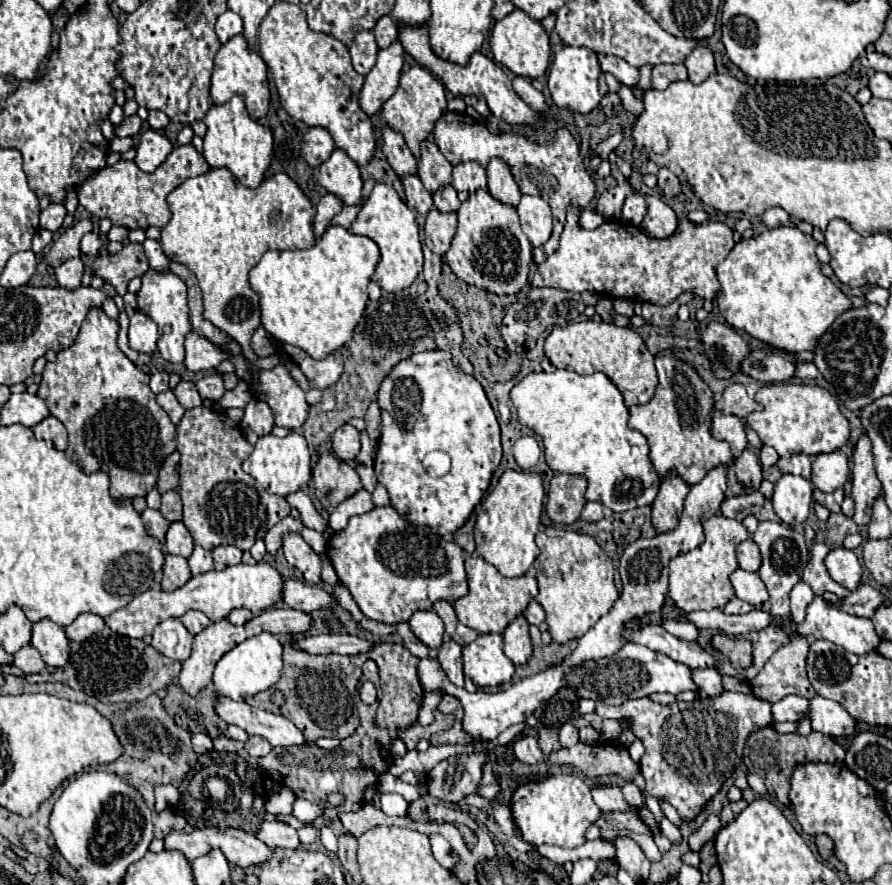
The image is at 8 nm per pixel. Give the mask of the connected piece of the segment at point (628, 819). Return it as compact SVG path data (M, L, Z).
M628 808L624 812L602 812L594 824L600 828L600 834L604 840L614 842L614 838L618 834L610 834L610 832L626 834L634 842L638 842L638 846L644 850L644 854L650 858L650 862L660 860L660 850L654 844L652 832L646 826L646 822L636 814L636 810Z

